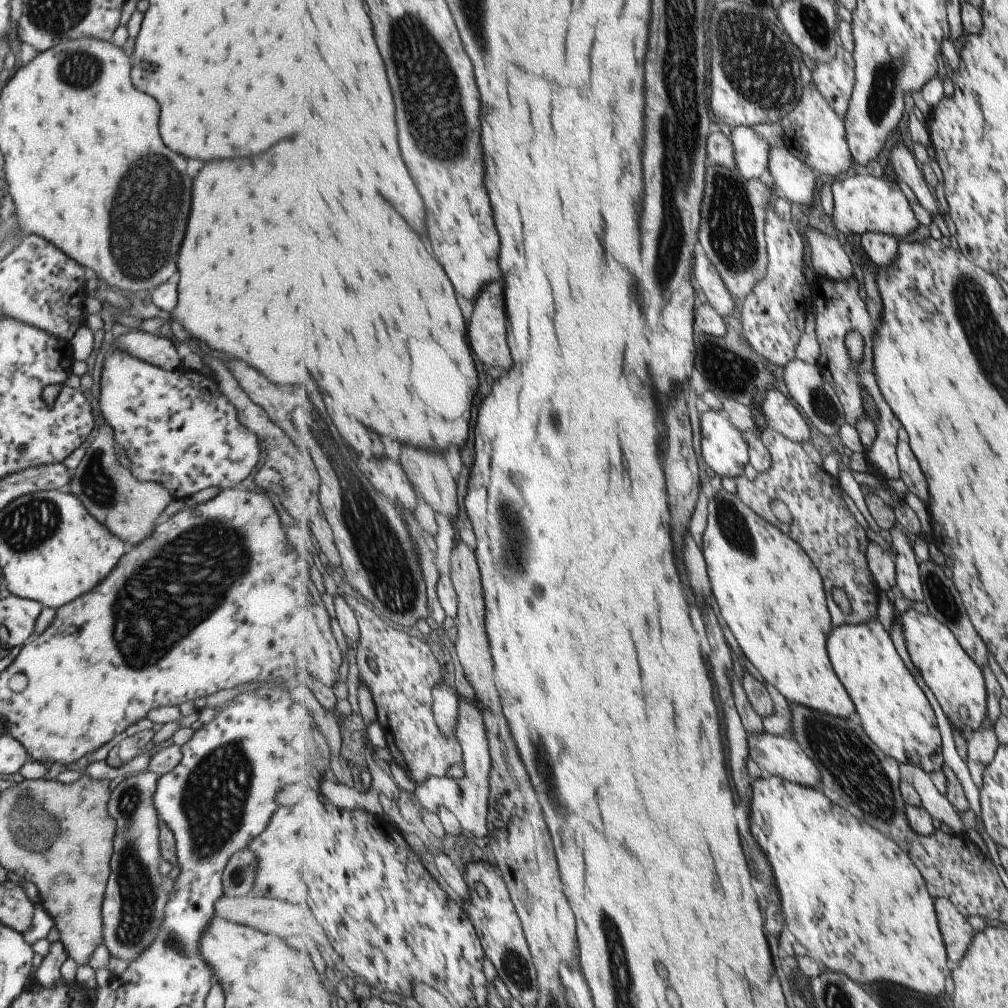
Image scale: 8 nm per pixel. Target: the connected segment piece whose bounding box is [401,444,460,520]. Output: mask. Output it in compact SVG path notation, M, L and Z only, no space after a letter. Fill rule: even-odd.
M405 444L401 464L407 468L411 484L435 513L451 520L459 514L457 482L444 454Z

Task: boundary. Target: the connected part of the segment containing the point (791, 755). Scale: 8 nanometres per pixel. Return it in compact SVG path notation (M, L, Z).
M761 732L749 737L750 758L765 775L774 775L802 786L821 787L821 772L793 736Z

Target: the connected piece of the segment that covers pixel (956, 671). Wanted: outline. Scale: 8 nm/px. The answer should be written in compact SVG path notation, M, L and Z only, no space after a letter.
M909 608L901 619L906 648L915 669L933 692L951 726L961 730L967 738L971 732L981 727L986 716L985 677L981 668L963 652L963 646L951 628L933 615L921 614Z

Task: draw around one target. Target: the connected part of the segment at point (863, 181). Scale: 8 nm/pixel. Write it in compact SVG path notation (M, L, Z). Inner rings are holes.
M852 172L830 182L834 195L832 222L838 231L845 235L881 232L901 240L920 225L912 204L909 204L901 188L889 180L883 180L883 177L875 178L866 172Z

